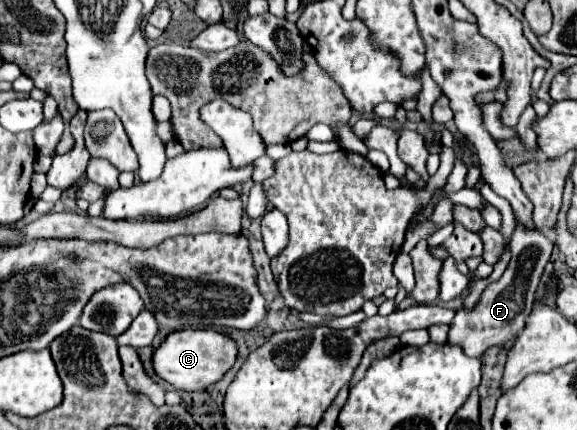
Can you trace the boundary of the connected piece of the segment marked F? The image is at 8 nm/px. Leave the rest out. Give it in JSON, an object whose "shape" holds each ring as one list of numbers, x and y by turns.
{"shape":[[521,226,515,228,511,238,511,252,513,258,497,282,491,282,487,290,483,290,475,308,461,308,453,322,449,324,449,344,461,346,461,350,471,358,481,358,489,346,507,344,513,340,525,326,525,318,531,310,531,302,541,278,545,264,549,262,553,250,553,242,547,240,539,230,523,230]]}

